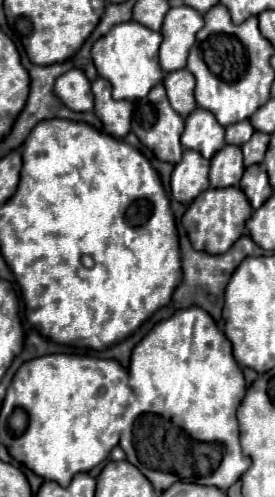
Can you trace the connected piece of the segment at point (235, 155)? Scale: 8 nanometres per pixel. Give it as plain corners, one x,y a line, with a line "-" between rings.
224,145
210,163
210,187
238,185
244,173
242,151
236,145

